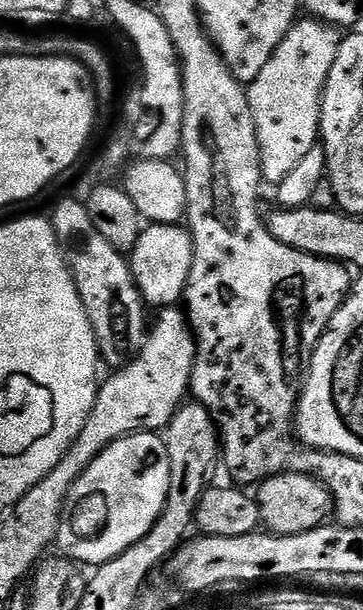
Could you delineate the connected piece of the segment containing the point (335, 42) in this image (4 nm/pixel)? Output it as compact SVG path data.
M304 17L297 21L290 29L290 33L274 49L274 57L266 61L262 73L254 82L247 84L250 113L254 117L256 136L260 146L260 173L265 184L279 185L297 167L298 161L310 153L310 149L317 146L320 139L320 106L324 96L324 86L328 80L330 69L334 69L334 57L338 57L341 32L330 23L321 23L320 20Z

